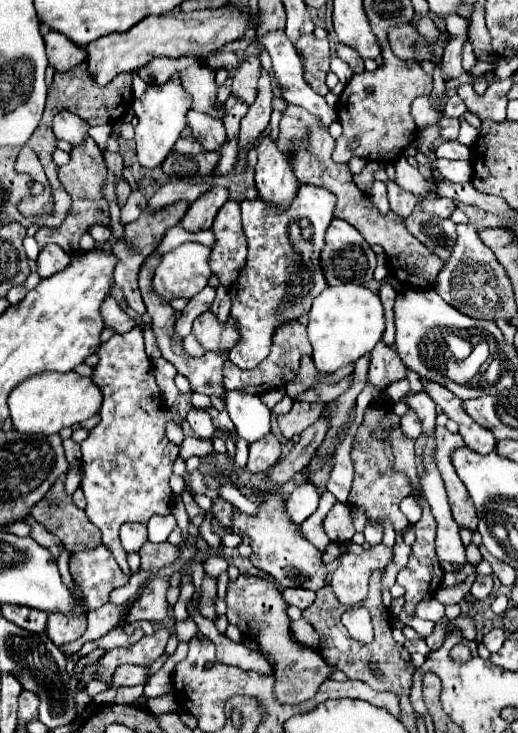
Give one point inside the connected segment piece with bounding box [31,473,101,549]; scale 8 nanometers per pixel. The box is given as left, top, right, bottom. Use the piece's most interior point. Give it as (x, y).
(56, 511)

